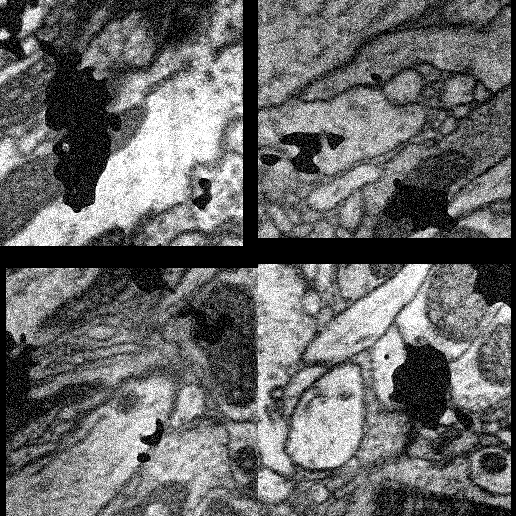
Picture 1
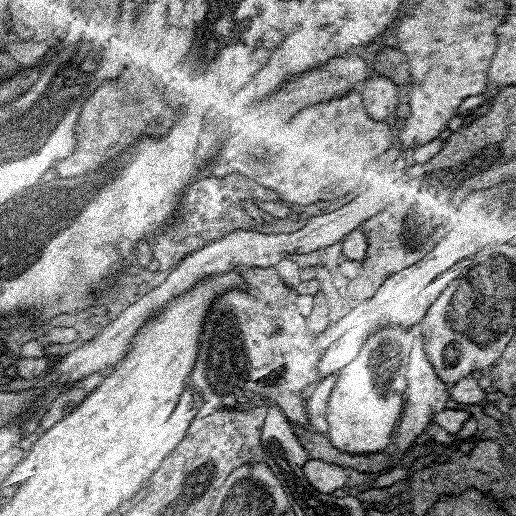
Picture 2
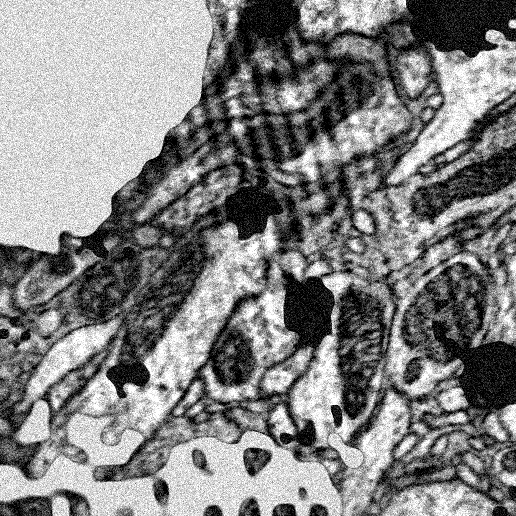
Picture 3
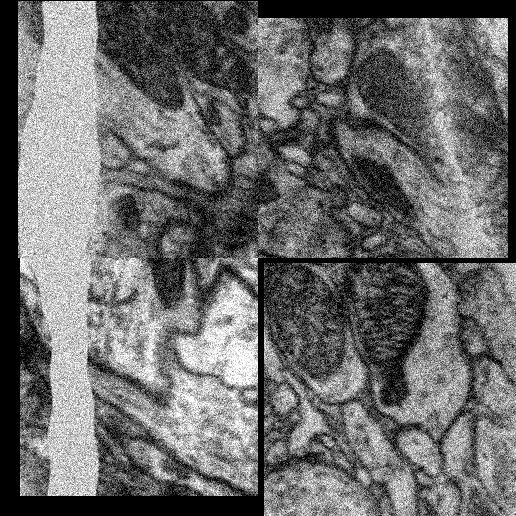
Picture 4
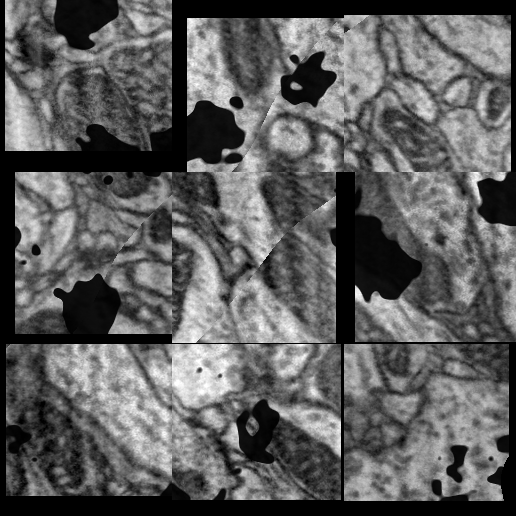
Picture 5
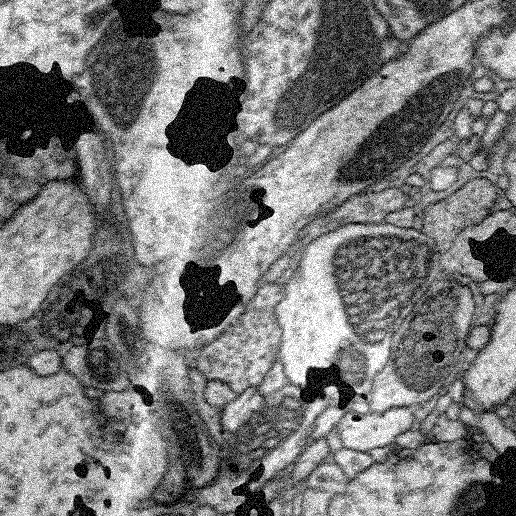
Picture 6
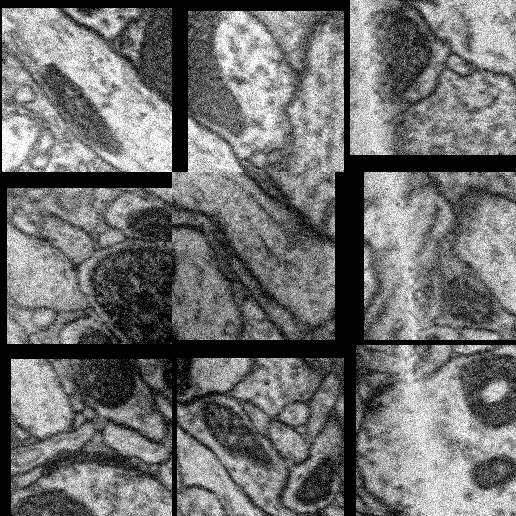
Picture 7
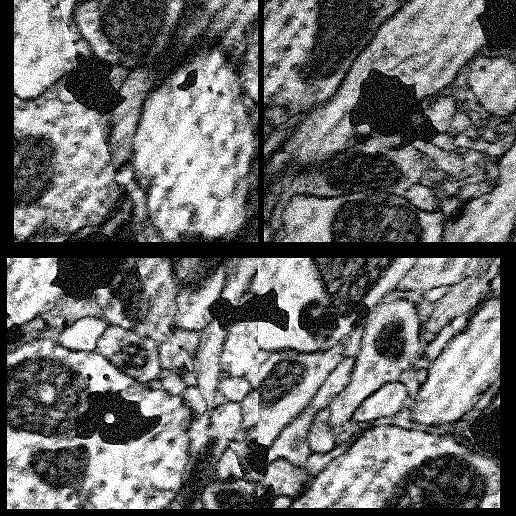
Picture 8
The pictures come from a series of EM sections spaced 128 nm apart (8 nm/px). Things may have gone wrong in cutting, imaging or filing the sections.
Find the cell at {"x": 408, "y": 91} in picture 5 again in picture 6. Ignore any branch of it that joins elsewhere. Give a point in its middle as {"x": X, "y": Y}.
{"x": 236, "y": 414}

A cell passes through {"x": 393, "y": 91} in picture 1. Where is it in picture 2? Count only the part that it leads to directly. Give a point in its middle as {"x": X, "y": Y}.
{"x": 380, "y": 93}

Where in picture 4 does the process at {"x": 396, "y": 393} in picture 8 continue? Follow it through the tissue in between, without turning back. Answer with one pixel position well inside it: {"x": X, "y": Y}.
{"x": 417, "y": 448}

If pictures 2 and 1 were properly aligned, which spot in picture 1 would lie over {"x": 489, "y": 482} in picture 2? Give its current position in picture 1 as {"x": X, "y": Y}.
{"x": 453, "y": 490}

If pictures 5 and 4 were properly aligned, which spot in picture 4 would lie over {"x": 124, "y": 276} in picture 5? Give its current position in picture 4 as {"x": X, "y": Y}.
{"x": 357, "y": 435}

